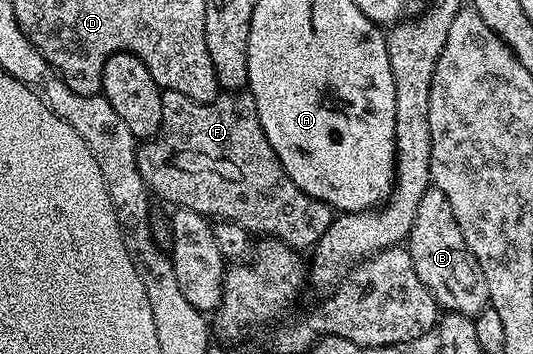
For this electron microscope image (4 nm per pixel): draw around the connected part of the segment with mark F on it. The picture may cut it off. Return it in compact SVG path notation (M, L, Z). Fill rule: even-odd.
M167 90L161 91L160 97L162 98L162 126L160 127L160 131L151 140L143 141L136 150L138 170L146 182L149 193L153 197L161 196L165 201L160 200L165 205L172 204L171 206L175 206L176 208L194 210L198 214L209 218L226 220L230 224L237 224L257 237L281 240L286 246L297 250L305 250L304 248L311 249L318 242L318 238L322 238L322 234L326 234L326 226L330 226L330 222L334 219L333 209L329 208L327 204L323 204L320 200L314 199L310 194L306 194L292 181L290 174L286 174L286 170L282 166L278 154L274 154L274 150L262 130L262 122L258 118L258 110L256 109L256 103L251 92L241 90L231 94L220 94L217 95L215 100L211 100L205 104L186 98L186 94L178 94L177 92L169 92Z

